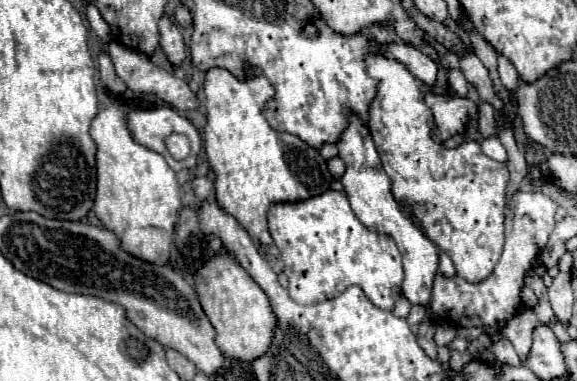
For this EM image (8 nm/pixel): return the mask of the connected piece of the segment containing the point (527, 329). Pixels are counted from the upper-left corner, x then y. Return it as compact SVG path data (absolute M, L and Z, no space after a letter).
M527 308L523 314L515 316L515 318L507 324L505 330L501 330L497 336L493 336L493 340L497 340L497 338L507 338L507 340L511 340L515 352L519 354L521 362L525 364L525 362L527 362L527 354L531 352L531 342L533 342L531 336L533 336L535 326L537 326L537 316L535 316L535 312L533 312L531 308Z

